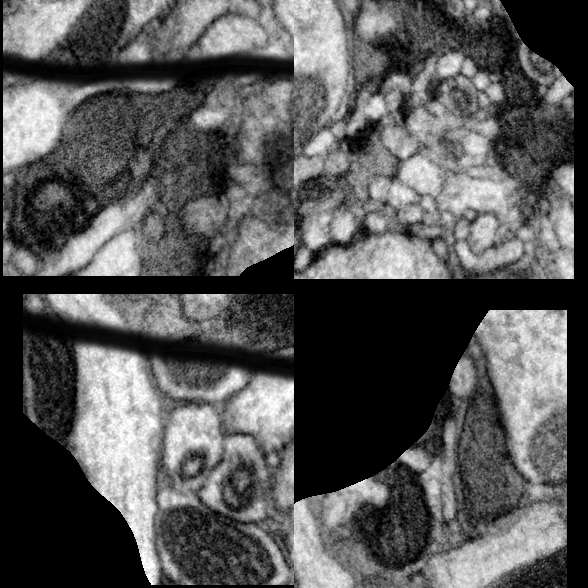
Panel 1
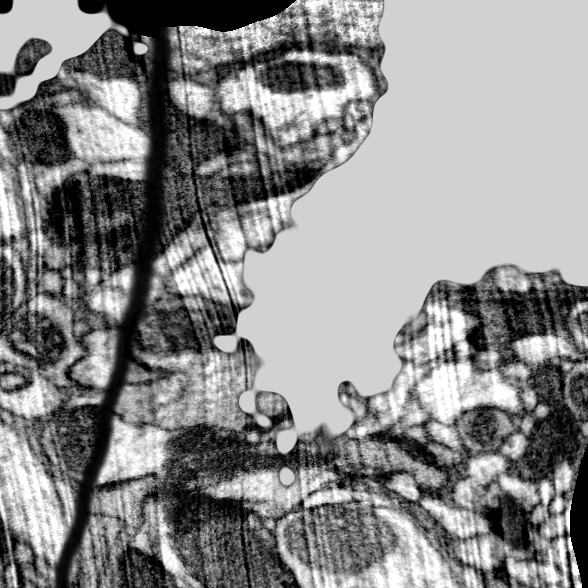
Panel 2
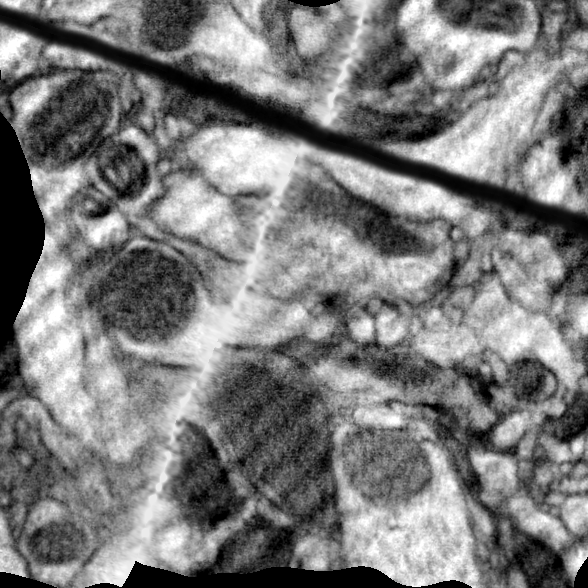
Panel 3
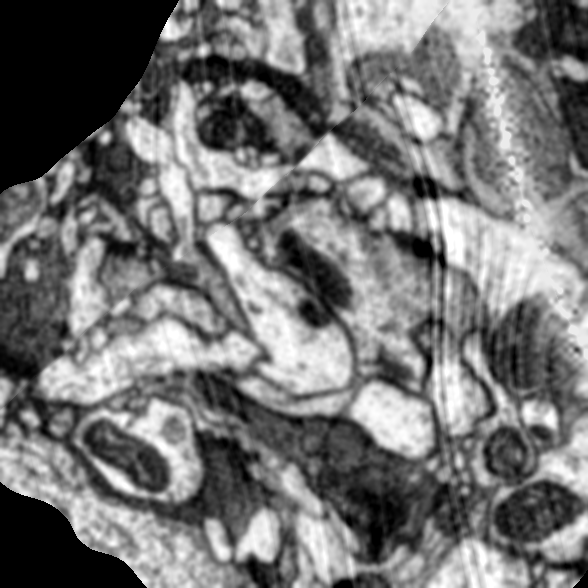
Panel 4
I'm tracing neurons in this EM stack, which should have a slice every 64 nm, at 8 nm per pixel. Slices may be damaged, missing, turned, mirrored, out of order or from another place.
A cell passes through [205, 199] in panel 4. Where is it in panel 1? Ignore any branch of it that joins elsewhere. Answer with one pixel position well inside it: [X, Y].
[421, 172]

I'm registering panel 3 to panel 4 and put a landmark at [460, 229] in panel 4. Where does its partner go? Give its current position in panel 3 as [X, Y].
[300, 328]

